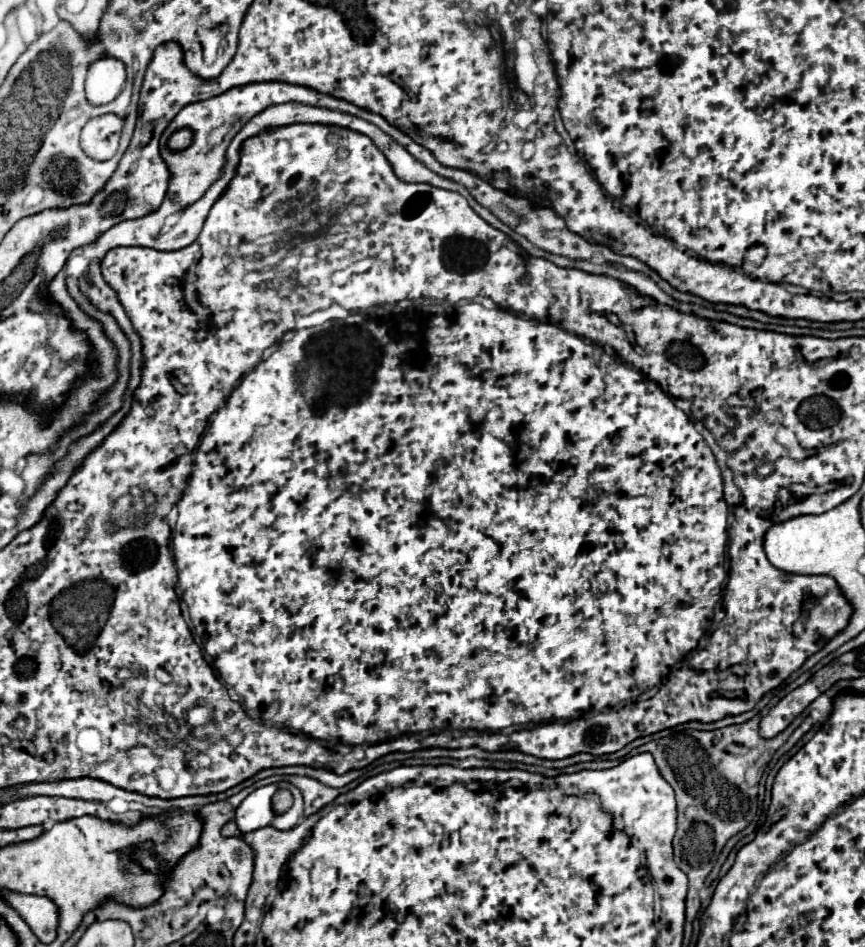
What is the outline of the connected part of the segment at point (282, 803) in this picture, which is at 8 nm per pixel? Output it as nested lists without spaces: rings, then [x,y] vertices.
[[[278,789],[276,795],[272,797],[272,809],[274,813],[284,813],[292,807],[292,795],[286,789]]]

